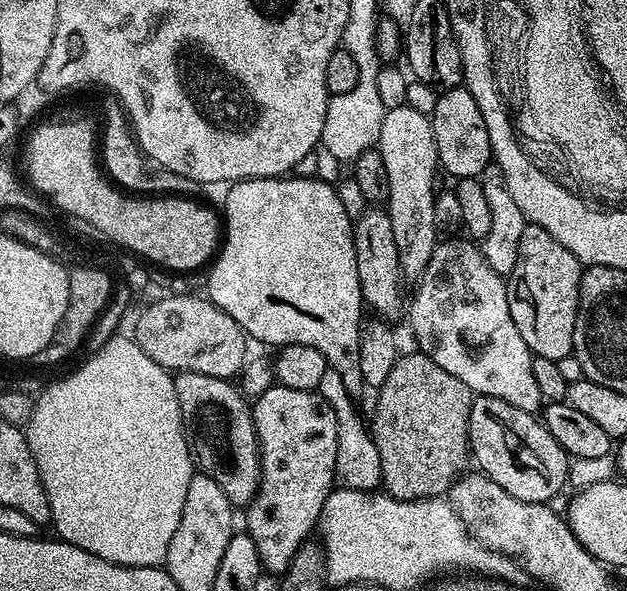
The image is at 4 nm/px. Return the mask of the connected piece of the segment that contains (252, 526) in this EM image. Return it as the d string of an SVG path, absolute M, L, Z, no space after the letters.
M274 383L270 389L259 395L252 405L254 430L258 436L258 462L262 476L258 479L258 492L250 504L245 506L246 526L244 532L251 537L259 553L261 568L268 574L281 575L292 563L296 551L307 540L310 532L315 532L322 516L322 508L328 495L335 488L337 449L337 419L332 407L315 390L292 391Z

